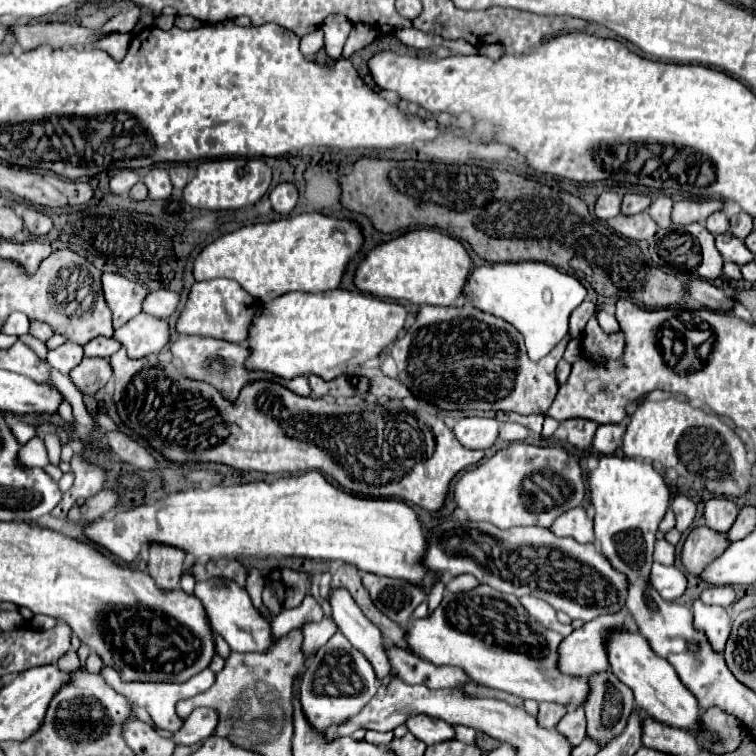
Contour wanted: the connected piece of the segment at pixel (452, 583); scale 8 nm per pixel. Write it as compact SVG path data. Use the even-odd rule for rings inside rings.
M461 574L461 576L455 576L455 578L451 578L451 580L447 582L447 590L449 590L449 592L467 592L467 590L475 588L477 584L479 584L479 582L477 582L473 576Z

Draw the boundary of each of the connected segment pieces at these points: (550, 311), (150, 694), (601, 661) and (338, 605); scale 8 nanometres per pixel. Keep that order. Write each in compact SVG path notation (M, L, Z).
M501 262L473 270L467 284L467 302L475 308L501 316L513 324L525 338L527 354L533 362L547 356L565 336L569 314L585 300L585 286L565 272L545 262Z
M103 666L99 674L107 680L107 684L109 684L111 688L115 688L119 694L127 696L129 700L133 700L133 704L135 704L135 706L145 708L145 710L149 712L149 716L153 718L153 722L155 722L159 728L169 730L169 732L177 732L177 730L179 730L179 726L181 726L181 722L183 722L183 720L177 716L177 712L175 712L175 704L177 704L179 700L183 700L183 698L191 698L191 696L197 696L197 694L201 694L201 692L209 690L209 688L213 686L213 682L215 682L215 672L213 672L213 670L209 670L209 668L207 668L207 670L203 670L203 672L199 672L193 680L187 680L187 682L181 684L125 682L125 680L121 680L121 678L117 676L117 672L115 672L113 668L109 668L109 666Z
M609 614L585 622L581 628L573 630L559 644L559 662L557 670L569 676L587 678L593 672L603 672L609 668L605 656L605 630L625 628L623 614Z
M331 588L329 592L329 604L333 610L333 620L337 622L337 628L343 632L343 636L365 654L365 658L373 664L375 674L379 680L389 676L389 660L385 656L385 638L379 632L379 628L363 616L355 600L345 588Z

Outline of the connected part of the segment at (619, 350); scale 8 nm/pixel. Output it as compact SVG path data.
M591 318L583 332L581 348L587 352L587 358L595 360L597 364L603 364L607 360L621 360L621 356L625 352L625 336L621 330L607 334L597 324L597 320Z

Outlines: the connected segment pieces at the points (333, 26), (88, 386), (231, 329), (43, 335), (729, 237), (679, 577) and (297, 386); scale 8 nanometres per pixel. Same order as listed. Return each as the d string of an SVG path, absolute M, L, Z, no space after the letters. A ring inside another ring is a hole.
M339 14L327 16L325 22L321 24L321 30L325 32L325 50L333 60L341 57L351 28L353 28L353 24L349 24L349 20Z
M83 358L83 362L71 372L71 380L83 394L95 394L111 376L113 368L109 368L107 358Z
M217 278L209 282L195 282L189 292L187 306L183 308L177 320L177 330L181 334L211 336L211 338L229 340L235 344L245 344L249 340L249 324L253 324L257 306L259 302L253 296L249 296L249 292L241 288L241 284L233 280Z
M31 322L31 334L41 342L47 342L53 336L53 330L45 322Z
M725 232L725 234L719 234L715 238L715 244L717 244L717 250L719 254L725 258L725 260L731 260L739 266L747 264L753 260L753 254L749 252L749 248L739 240L735 238L731 232Z
M653 562L649 582L653 584L653 588L657 588L661 598L669 602L677 600L687 588L687 578L681 570L677 570L675 566L663 566L659 562Z
M295 376L293 380L285 380L281 382L283 386L287 386L289 390L293 390L299 396L311 396L311 386L307 382L307 376Z

